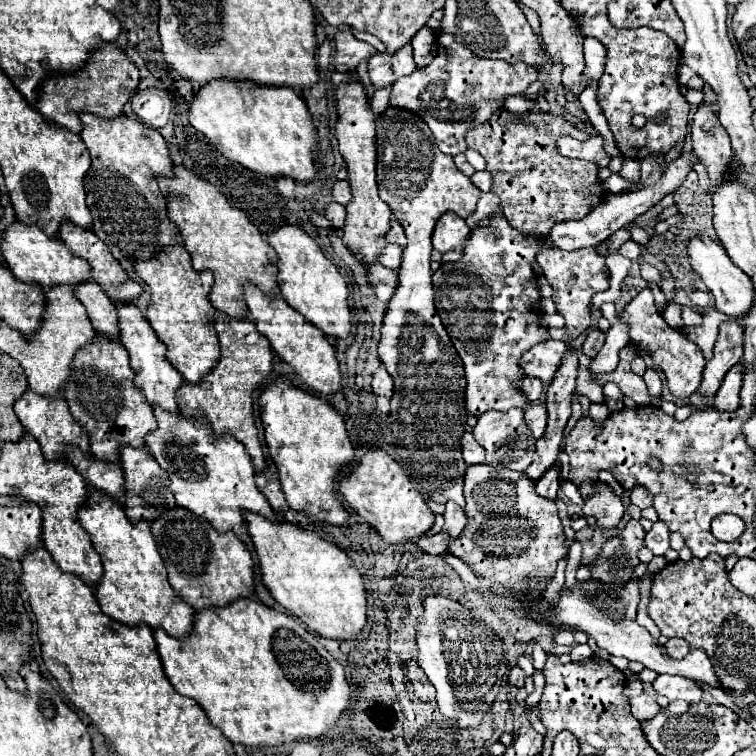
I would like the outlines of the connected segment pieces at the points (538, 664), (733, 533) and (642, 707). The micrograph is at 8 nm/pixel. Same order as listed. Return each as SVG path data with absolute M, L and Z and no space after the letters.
M531 642L532 644L532 659L533 659L533 665L536 670L542 670L546 660L548 658L548 655L546 652L541 648L541 646L535 642Z
M720 514L712 520L712 534L722 542L734 542L744 532L742 518L734 514Z
M643 693L642 696L636 696L636 698L630 698L630 706L632 706L632 716L642 722L642 720L650 720L654 718L662 708L656 700L648 698L646 693Z

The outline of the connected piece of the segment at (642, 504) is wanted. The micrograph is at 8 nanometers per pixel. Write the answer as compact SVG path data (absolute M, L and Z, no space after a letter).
M634 486L632 492L630 492L630 502L638 508L646 508L646 506L652 506L652 494L642 488L642 486Z

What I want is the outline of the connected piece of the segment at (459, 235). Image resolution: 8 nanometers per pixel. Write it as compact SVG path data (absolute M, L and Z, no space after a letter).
M446 212L436 222L436 228L432 234L432 246L442 254L448 250L462 250L466 246L466 240L470 238L470 232L472 230L458 214Z

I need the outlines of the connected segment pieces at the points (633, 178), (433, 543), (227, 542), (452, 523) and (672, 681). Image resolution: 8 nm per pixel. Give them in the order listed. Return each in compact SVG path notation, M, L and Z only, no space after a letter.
M626 158L626 160L624 160L624 166L622 166L622 170L620 170L620 176L624 176L624 178L628 178L630 182L638 184L638 178L640 178L640 162Z
M438 532L438 534L432 534L432 536L420 538L416 544L418 544L420 550L424 550L428 554L440 554L440 552L448 550L448 542L450 540L446 540L446 532Z
M176 508L152 522L152 534L168 570L170 586L194 610L228 606L238 598L254 596L252 554L232 532L220 534L200 516Z
M448 500L448 502L446 502L444 520L446 520L446 522L444 522L444 528L442 528L442 530L446 530L446 532L450 534L450 538L456 540L458 534L462 532L462 528L466 526L466 514L464 514L464 510L462 510L456 502Z
M660 674L652 686L658 694L662 694L670 700L698 702L702 696L702 688L694 680L682 678L682 676L672 676L672 674Z

